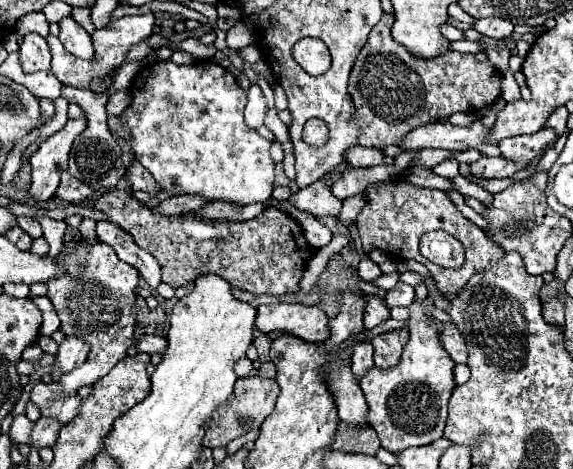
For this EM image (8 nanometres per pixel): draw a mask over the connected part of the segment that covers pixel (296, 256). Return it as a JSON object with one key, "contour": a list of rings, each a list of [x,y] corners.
{"contour":[[[115,188],[115,190],[105,192],[103,196],[99,196],[93,202],[91,208],[103,212],[109,222],[113,222],[119,228],[123,228],[125,232],[129,232],[133,236],[135,244],[139,244],[143,250],[151,252],[157,258],[159,266],[161,266],[163,282],[169,284],[171,288],[187,286],[201,272],[213,272],[213,274],[217,272],[217,276],[225,278],[231,286],[241,288],[245,292],[281,296],[281,294],[289,294],[289,292],[297,292],[299,290],[299,282],[303,278],[305,264],[315,254],[315,250],[307,244],[299,224],[291,216],[287,216],[285,212],[281,212],[275,206],[269,206],[257,218],[245,220],[245,222],[237,222],[237,220],[207,220],[207,218],[199,218],[199,216],[191,216],[191,214],[161,216],[157,212],[151,212],[151,208],[145,206],[143,202],[139,202],[133,196],[133,192]]]}

